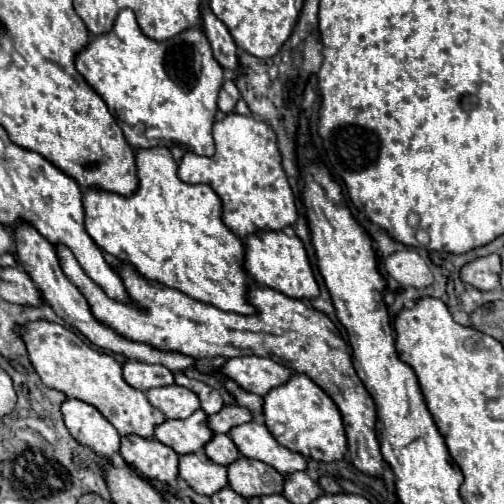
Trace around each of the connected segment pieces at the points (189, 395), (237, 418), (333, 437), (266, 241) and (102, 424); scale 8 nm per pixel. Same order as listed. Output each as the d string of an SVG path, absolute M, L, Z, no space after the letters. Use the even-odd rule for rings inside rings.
M162 386L162 388L150 388L146 392L152 406L156 406L160 412L164 412L166 418L188 418L194 410L200 408L200 400L194 392L182 386Z
M224 406L220 412L208 416L208 428L212 432L224 432L224 434L228 434L228 430L232 426L238 426L238 424L244 424L244 422L250 422L250 420L252 420L252 414L246 408Z
M298 372L292 374L292 378L284 386L272 388L264 396L264 418L266 418L266 428L288 450L326 464L344 458L344 452L348 448L348 438L344 432L340 410L334 404L334 400L306 374ZM280 424L282 424L282 434L280 434Z
M258 232L254 236L248 236L244 268L256 284L278 290L290 298L314 300L320 294L310 262L308 262L308 256L306 256L306 250L298 236L288 236L286 232Z
M66 398L62 402L62 416L70 434L84 446L92 448L98 456L110 456L120 448L120 434L116 428L88 402Z

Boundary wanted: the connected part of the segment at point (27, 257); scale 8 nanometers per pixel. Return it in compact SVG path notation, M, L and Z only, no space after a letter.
M18 226L14 230L14 238L16 238L16 246L18 246L18 258L22 262L22 268L30 274L30 278L36 282L36 286L42 290L44 294L44 300L52 306L52 310L64 318L68 324L72 324L74 328L78 328L92 344L104 348L104 350L112 350L114 354L122 354L126 356L128 360L138 360L138 362L150 362L150 364L162 364L166 368L170 368L170 372L184 372L186 368L194 368L196 366L196 360L192 356L182 356L180 352L164 352L164 350L158 350L150 344L144 344L144 342L134 342L134 340L128 340L124 338L122 334L114 332L110 326L106 326L104 322L100 322L92 310L90 310L90 304L88 300L82 296L82 292L64 276L62 272L62 266L60 266L60 260L58 260L58 254L54 250L54 246L42 238L32 226Z

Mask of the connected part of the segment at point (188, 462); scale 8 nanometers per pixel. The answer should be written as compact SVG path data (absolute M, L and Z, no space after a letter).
M202 450L192 454L182 454L178 470L180 476L186 480L186 484L198 494L212 496L214 492L228 486L226 466L212 462Z

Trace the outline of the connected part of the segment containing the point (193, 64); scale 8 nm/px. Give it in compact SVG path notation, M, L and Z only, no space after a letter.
M122 10L116 18L114 30L90 40L90 44L76 56L76 70L100 94L110 114L120 122L126 142L134 150L154 146L182 146L198 156L214 156L212 124L218 112L218 92L224 84L224 72L212 56L212 48L202 30L192 28L170 40L154 42L144 36L136 24L132 10Z

